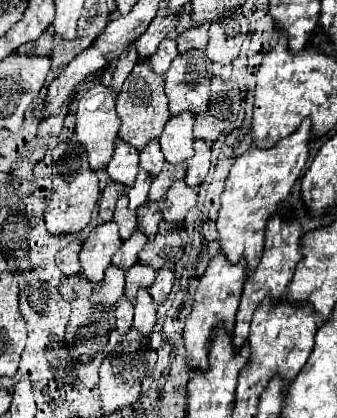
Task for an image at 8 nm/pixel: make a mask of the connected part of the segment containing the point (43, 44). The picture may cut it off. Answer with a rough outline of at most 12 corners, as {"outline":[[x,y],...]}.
{"outline":[[54,28],[16,50],[20,56],[50,56]]}

